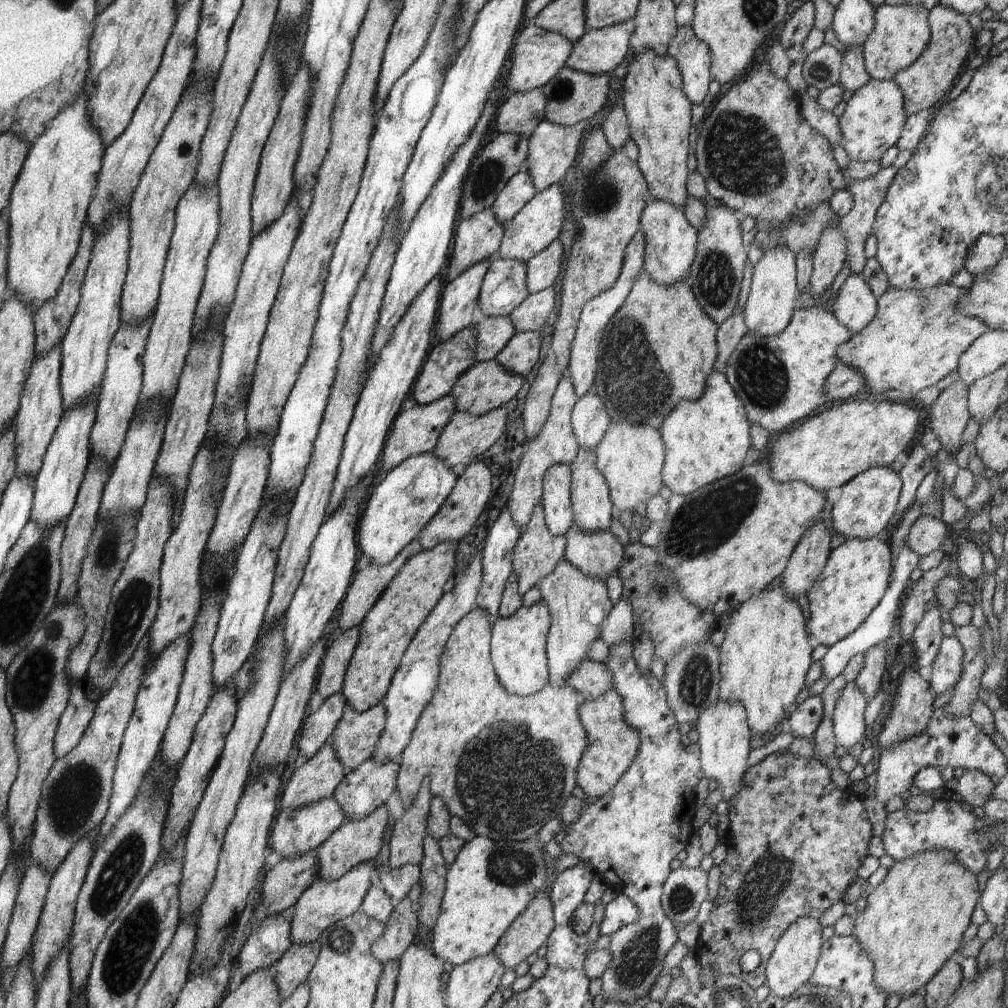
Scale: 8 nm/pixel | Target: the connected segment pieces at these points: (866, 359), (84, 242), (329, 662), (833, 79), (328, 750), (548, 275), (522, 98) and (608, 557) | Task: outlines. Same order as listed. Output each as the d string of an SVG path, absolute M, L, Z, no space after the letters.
M949 282L922 290L888 287L888 290L877 298L878 310L867 327L853 334L844 344L840 344L836 351L838 362L852 367L860 374L868 388L876 392L876 397L889 390L913 396L922 389L934 386L950 372L957 370L958 357L988 330L979 318L961 314L957 310L958 302L966 291Z
M88 222L83 226L80 242L78 245L77 255L69 264L66 276L60 285L56 296L46 301L40 308L34 312L34 328L35 328L35 358L41 357L45 353L49 353L57 345L61 346L61 342L68 332L70 323L76 314L78 303L81 297L80 289L82 288L84 277L91 259L91 252L95 243L96 230L94 230Z
M359 626L343 631L325 650L321 658L322 664L320 664L322 669L318 676L318 684L316 684L316 690L324 701L329 696L341 692L343 678L358 639Z
M823 44L804 59L802 76L807 86L824 90L839 84L842 53L830 44Z
M328 741L292 774L284 788L283 809L297 809L332 797L344 778L344 767Z
M556 239L542 252L526 263L526 288L529 294L540 292L545 288L552 287L558 282L562 273L562 256L564 256L562 243Z
M542 89L508 94L495 114L496 130L502 134L529 136L544 120L546 103L547 97Z
M574 522L564 536L567 540L564 558L584 574L605 581L610 574L617 572L620 561L623 559L624 546L609 530L583 531Z

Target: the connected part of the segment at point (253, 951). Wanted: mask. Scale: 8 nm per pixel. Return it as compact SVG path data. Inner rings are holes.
M291 911L282 915L270 915L266 917L256 931L251 932L242 946L237 962L244 979L248 979L252 973L260 969L269 969L292 946L290 940Z

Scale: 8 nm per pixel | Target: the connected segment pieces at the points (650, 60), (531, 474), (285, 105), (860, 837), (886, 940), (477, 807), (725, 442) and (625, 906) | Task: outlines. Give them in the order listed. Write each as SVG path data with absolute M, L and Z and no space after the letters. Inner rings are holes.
M644 49L641 53L635 53L634 60L628 66L624 78L624 91L620 104L625 108L629 124L629 138L636 143L639 150L638 168L648 183L651 199L671 202L673 205L682 208L689 195L685 182L690 172L687 158L688 146L690 146L688 136L691 126L692 103L684 94L683 80L676 60L668 54L658 56L652 49Z
M567 374L562 376L553 394L549 415L544 421L541 431L526 442L526 449L523 452L521 460L519 460L513 490L507 506L520 533L528 524L533 508L541 500L544 473L553 464L565 464L569 466L577 455L577 450L580 446L571 425L571 412L578 399L574 392L571 378Z
M301 62L298 72L288 82L285 94L279 104L279 113L274 121L268 140L261 152L259 169L255 178L251 198L253 238L258 236L266 227L279 219L294 194L295 184L293 170L298 160L303 126L307 118L307 96L311 94L311 72L306 64Z
M772 753L761 760L751 768L747 768L744 773L739 791L727 800L729 804L729 834L725 836L725 845L727 846L727 855L723 862L719 865L721 870L720 888L718 896L713 900L713 909L710 912L710 917L701 925L701 935L698 944L695 946L695 955L700 962L700 982L703 987L711 987L720 976L734 975L741 978L751 986L754 990L760 988L766 982L765 966L776 948L776 943L780 940L780 936L802 916L820 920L820 916L837 902L840 902L846 894L846 890L859 882L857 871L864 859L869 856L868 843L872 838L872 825L865 816L865 808L863 799L860 798L853 790L852 786L848 786L846 790L838 788L831 779L831 767L823 765L818 759L810 757L797 757L792 754ZM748 950L756 950L761 956L760 965L754 972L745 972L740 967L740 957Z
M936 849L895 862L887 872L886 880L870 892L865 909L857 915L853 937L874 964L874 984L880 992L887 996L896 994L901 999L913 993L924 996L926 984L958 950L971 924L972 913L981 896L977 876L968 872L953 852Z
M475 607L464 618L461 618L452 629L448 640L446 641L444 652L440 655L438 686L432 695L432 700L424 707L422 714L418 717L418 722L414 727L408 746L399 756L399 773L397 774L397 788L400 791L403 807L406 810L410 808L417 792L421 787L422 779L426 777L430 780L430 790L433 796L440 797L451 816L457 816L463 820L475 835L487 837L496 842L506 841L525 841L530 836L534 836L544 825L547 825L552 819L560 814L568 796L572 795L572 790L577 786L575 781L576 769L579 760L583 757L584 751L588 746L587 732L581 723L578 711L580 704L585 698L571 686L564 685L557 687L550 682L545 684L543 689L531 694L530 696L520 696L509 693L502 686L494 667L491 663L491 622L488 620L485 610Z
M712 371L705 380L703 393L697 399L682 399L664 419L659 431L665 446L662 467L663 484L672 493L687 495L724 477L738 472L746 460L746 452L752 448L751 423L744 405L738 400L732 385L724 373Z
M618 892L618 895L605 907L604 920L600 922L600 935L611 935L624 926L636 922L640 918L640 910L633 900Z

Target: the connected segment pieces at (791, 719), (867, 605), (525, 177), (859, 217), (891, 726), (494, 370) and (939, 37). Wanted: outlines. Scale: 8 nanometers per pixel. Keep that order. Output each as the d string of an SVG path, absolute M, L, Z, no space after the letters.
M810 696L796 711L790 712L785 730L794 738L810 739L817 731L823 713L821 696Z
M883 536L846 540L831 549L820 578L807 592L810 617L805 622L806 632L826 648L852 634L884 596L892 566L891 546Z
M523 167L510 180L503 190L496 197L491 206L496 220L501 224L506 224L512 217L520 212L520 209L536 196L537 190L533 185L531 176Z
M888 167L880 169L874 176L861 181L852 181L848 189L852 192L854 205L848 214L842 217L838 224L841 231L844 233L847 246L847 258L850 261L852 273L860 275L863 271L865 262L867 261L864 255L864 245L868 236L873 234L873 224L877 215L877 210L884 202L888 187L892 184L897 169Z
M905 667L899 677L889 716L882 724L881 731L876 738L877 746L889 747L903 740L912 739L914 735L919 735L926 728L932 716L934 700L935 695L932 693L929 682L922 679L917 670Z
M494 359L476 361L474 365L467 368L463 375L459 376L452 386L451 395L455 398L455 410L461 413L467 412L472 416L485 415L487 412L503 407L507 402L510 402L523 387L525 379L520 375L508 372Z
M938 3L929 10L930 40L923 53L909 67L899 70L893 81L903 92L904 110L907 115L931 110L950 92L962 72L971 64L968 50L975 44L976 31L968 23L968 16Z

